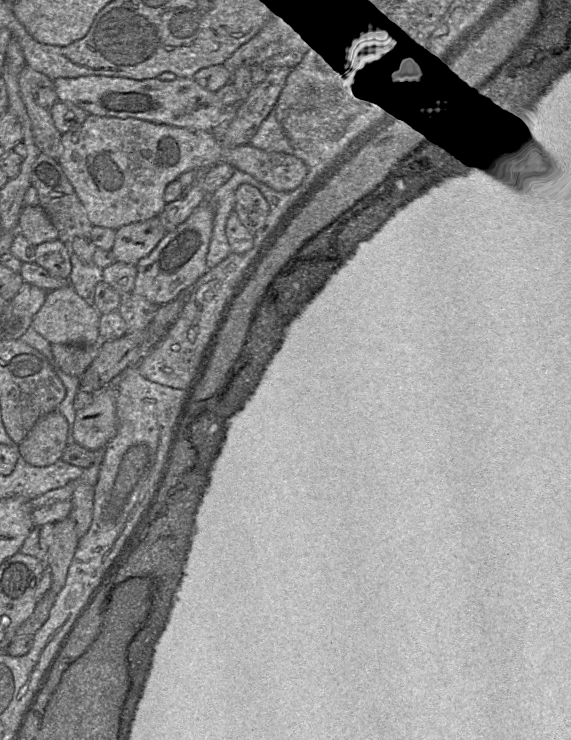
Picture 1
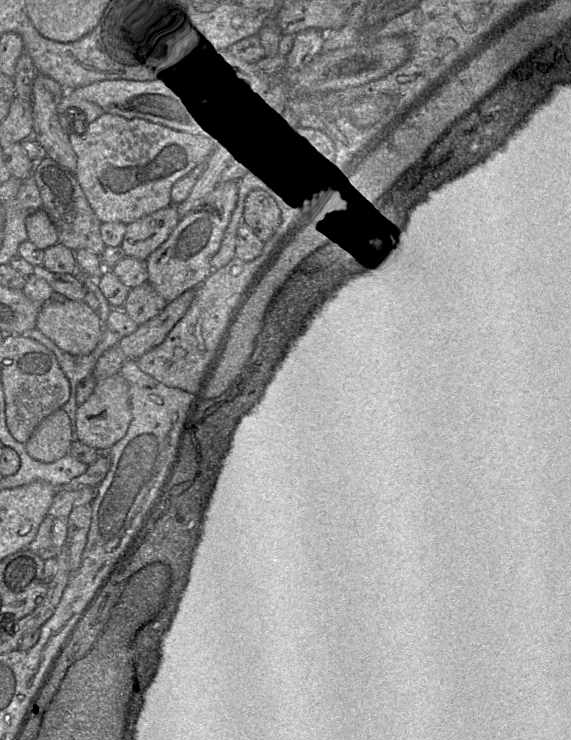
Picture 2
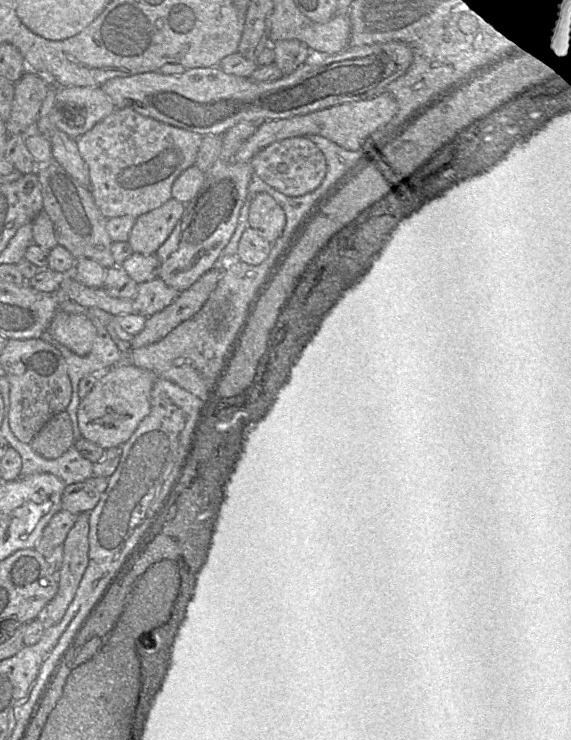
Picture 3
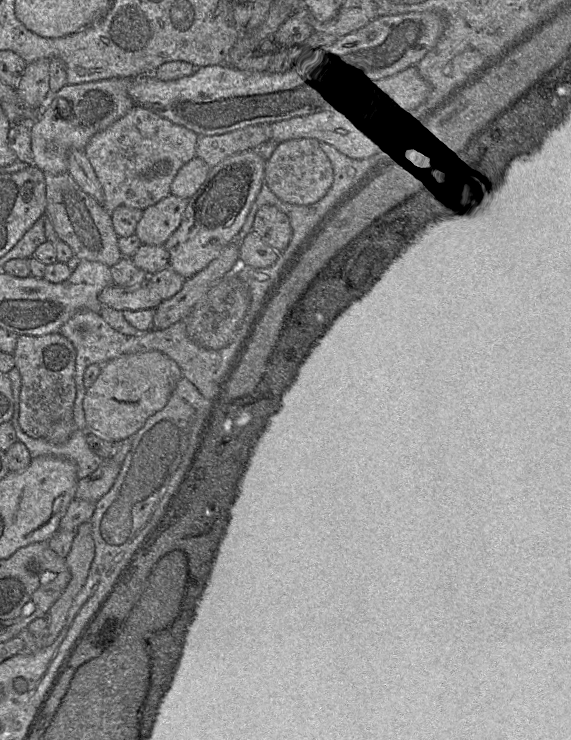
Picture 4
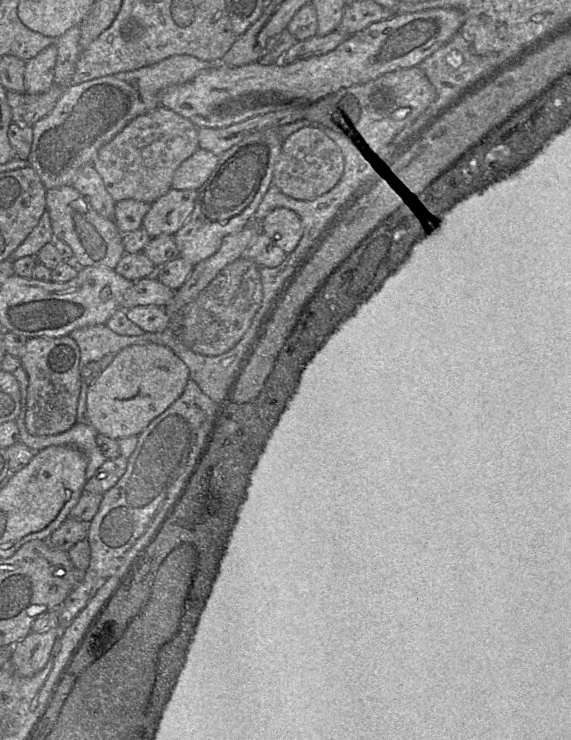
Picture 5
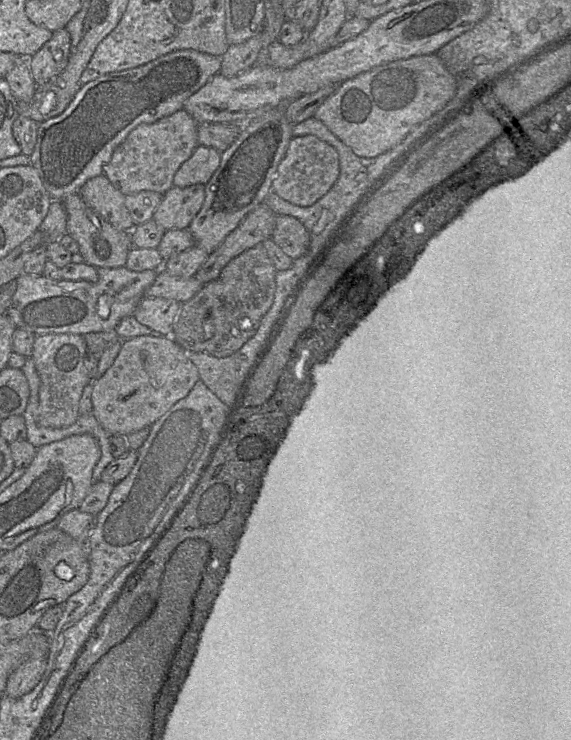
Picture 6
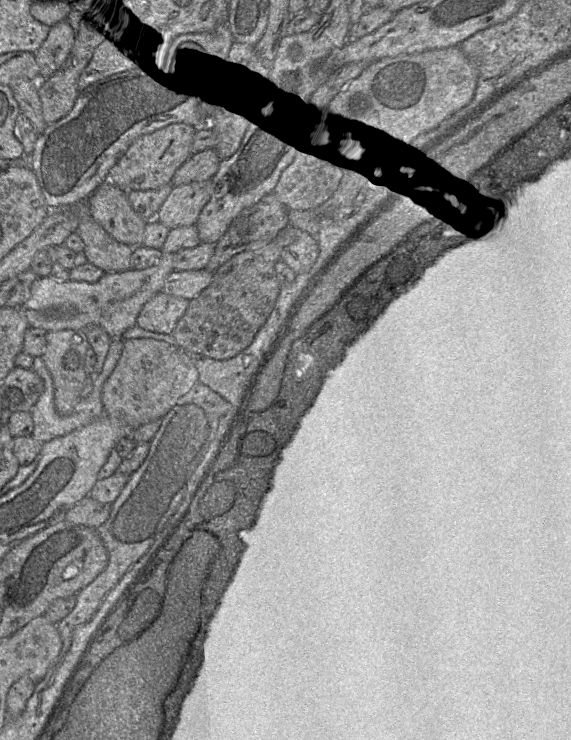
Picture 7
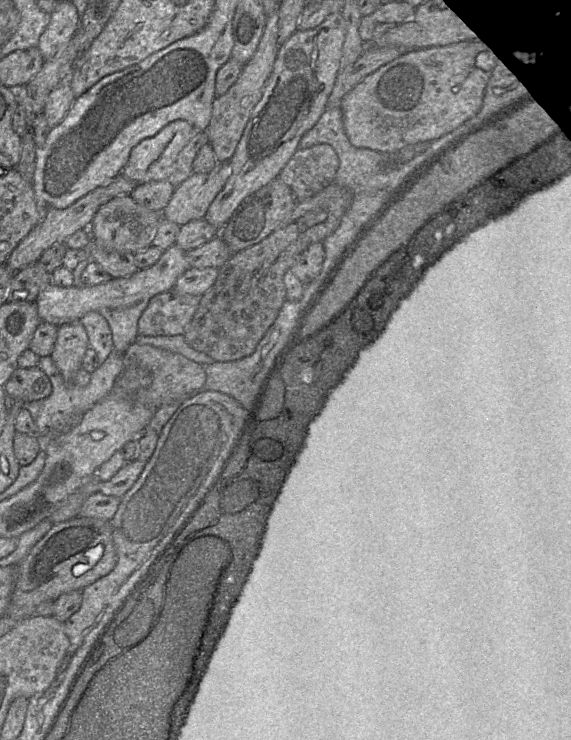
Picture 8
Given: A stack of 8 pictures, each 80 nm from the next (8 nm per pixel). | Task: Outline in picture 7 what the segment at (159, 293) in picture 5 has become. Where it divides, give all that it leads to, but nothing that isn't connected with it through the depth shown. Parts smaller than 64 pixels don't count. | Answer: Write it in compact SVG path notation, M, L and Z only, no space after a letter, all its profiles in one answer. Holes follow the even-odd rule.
M208 270L173 271L163 285L162 293L191 300L207 288L214 274Z

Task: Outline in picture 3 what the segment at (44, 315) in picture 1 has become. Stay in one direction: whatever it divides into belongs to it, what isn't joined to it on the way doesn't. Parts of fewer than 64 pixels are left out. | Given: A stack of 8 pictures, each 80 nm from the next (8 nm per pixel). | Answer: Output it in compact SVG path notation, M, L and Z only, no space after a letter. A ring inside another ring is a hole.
M58 310L46 330L54 340L73 353L84 356L90 352L96 329L85 314L70 314Z

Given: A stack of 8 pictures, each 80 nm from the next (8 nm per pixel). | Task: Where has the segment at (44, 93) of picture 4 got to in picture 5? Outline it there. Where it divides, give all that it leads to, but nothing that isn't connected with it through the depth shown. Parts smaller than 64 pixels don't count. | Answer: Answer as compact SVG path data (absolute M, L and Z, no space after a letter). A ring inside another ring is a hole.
M56 44L44 48L25 63L24 86L29 95L42 94L54 84L54 70L57 58Z

